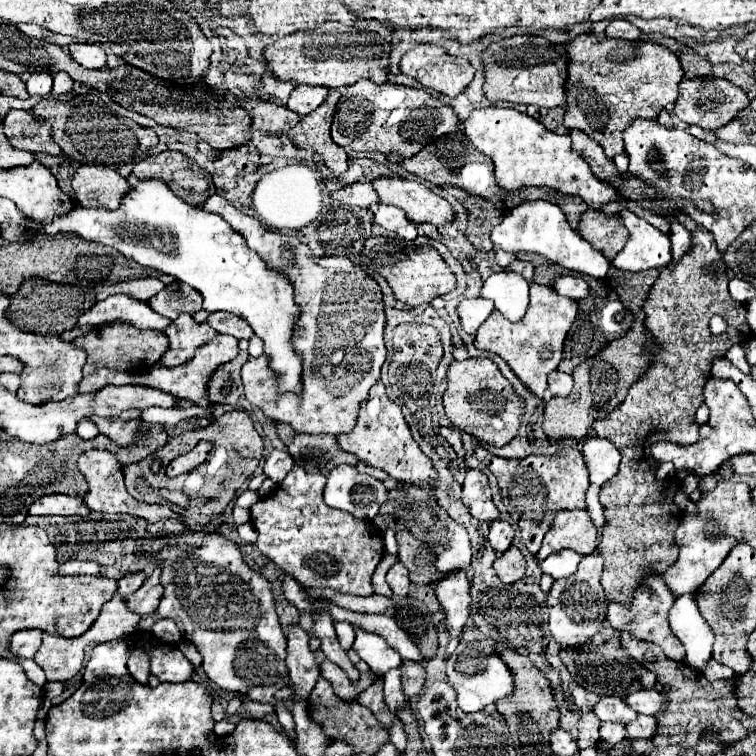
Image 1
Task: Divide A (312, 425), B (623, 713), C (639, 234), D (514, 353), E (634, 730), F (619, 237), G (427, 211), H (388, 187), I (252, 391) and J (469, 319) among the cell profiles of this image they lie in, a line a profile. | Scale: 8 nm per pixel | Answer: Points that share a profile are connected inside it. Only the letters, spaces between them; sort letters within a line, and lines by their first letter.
A I
B
C
D
E
F
G H
J

